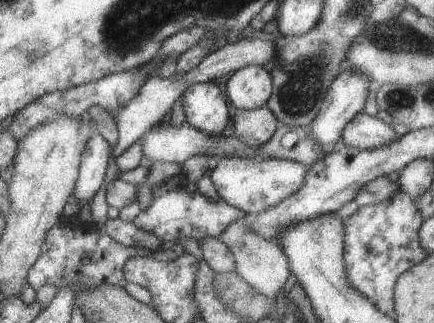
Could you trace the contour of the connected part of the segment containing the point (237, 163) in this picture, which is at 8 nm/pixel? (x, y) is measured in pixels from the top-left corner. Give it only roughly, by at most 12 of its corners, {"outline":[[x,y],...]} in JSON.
{"outline":[[220,158],[215,190],[244,213],[301,188],[307,166],[289,159]]}

